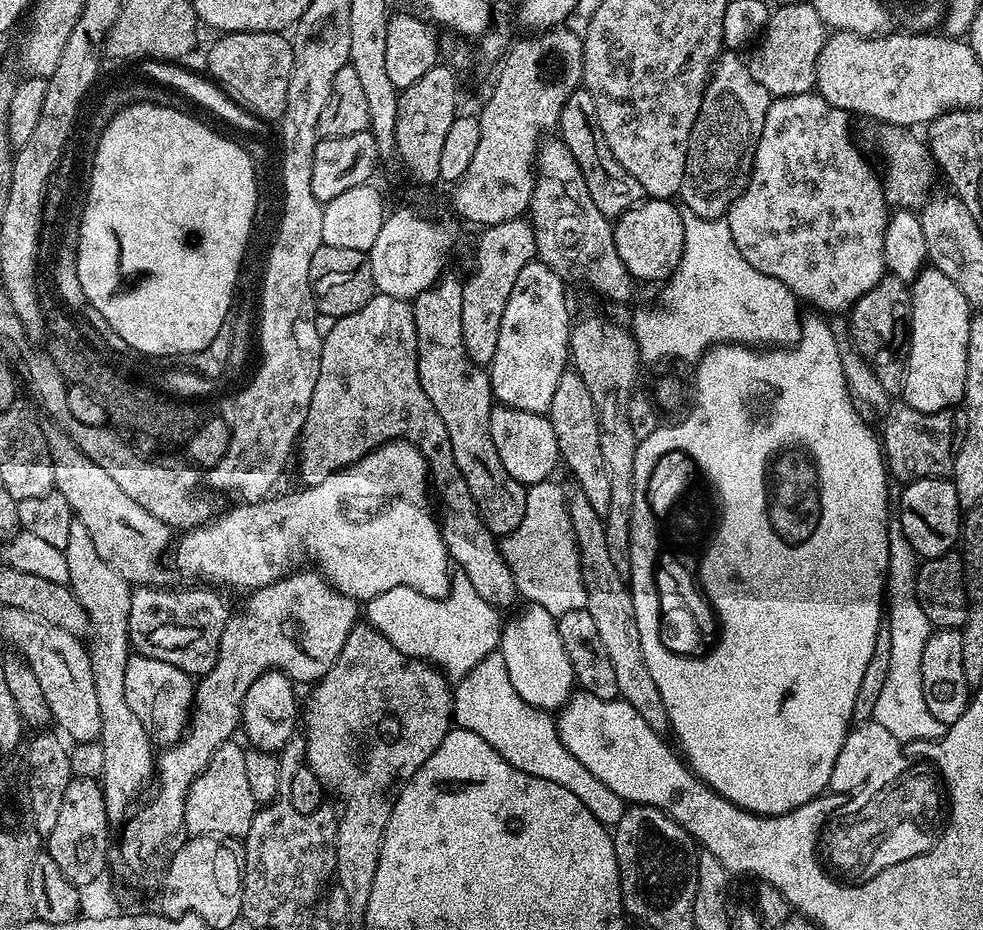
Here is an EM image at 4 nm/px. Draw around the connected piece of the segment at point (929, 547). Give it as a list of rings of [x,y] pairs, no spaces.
[[[935,476],[909,480],[901,488],[904,489],[900,492],[898,519],[908,544],[914,546],[917,557],[933,560],[953,551],[962,536],[962,509],[958,502],[956,485],[951,479]]]

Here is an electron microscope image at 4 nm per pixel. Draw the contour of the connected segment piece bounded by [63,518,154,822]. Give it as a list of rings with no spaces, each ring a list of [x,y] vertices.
[[[74,518],[70,522],[70,539],[67,540],[63,550],[66,554],[66,566],[70,570],[67,585],[78,598],[82,610],[86,610],[88,615],[90,643],[87,650],[94,670],[94,691],[98,693],[100,715],[98,742],[102,746],[102,755],[106,757],[102,777],[106,814],[109,821],[116,822],[120,819],[123,821],[137,803],[136,792],[142,791],[144,787],[147,789],[154,780],[154,751],[152,752],[154,741],[149,736],[146,726],[138,722],[134,710],[130,710],[126,702],[124,671],[130,655],[128,634],[130,617],[134,612],[134,592],[128,581],[122,578],[122,574],[118,574],[118,570],[102,562],[102,557],[94,547],[94,541],[90,539],[86,526],[82,526],[82,522]]]

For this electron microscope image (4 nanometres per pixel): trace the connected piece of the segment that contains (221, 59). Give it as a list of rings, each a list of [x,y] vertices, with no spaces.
[[[225,32],[215,38],[208,52],[207,75],[251,116],[265,122],[278,122],[286,110],[290,70],[294,70],[291,39],[279,32]]]

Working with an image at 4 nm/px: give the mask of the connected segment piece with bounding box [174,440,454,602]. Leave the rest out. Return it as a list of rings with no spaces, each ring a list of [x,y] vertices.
[[[389,440],[388,443],[380,445],[372,452],[367,452],[360,461],[342,469],[340,472],[330,474],[323,482],[310,484],[299,489],[301,492],[292,492],[289,496],[276,496],[259,500],[257,504],[237,503],[236,508],[229,510],[225,516],[217,515],[208,521],[207,524],[201,524],[198,528],[187,529],[184,536],[175,541],[174,552],[176,548],[176,564],[184,572],[189,572],[192,576],[201,576],[201,581],[216,584],[230,584],[234,588],[248,588],[255,590],[265,588],[267,584],[273,584],[284,576],[288,576],[297,566],[304,566],[309,560],[309,565],[315,566],[320,575],[340,593],[341,596],[351,596],[357,602],[367,602],[375,598],[378,594],[386,594],[386,590],[394,590],[398,586],[406,586],[410,590],[418,590],[418,594],[426,594],[426,598],[438,598],[441,600],[447,596],[448,589],[452,586],[453,569],[450,567],[448,551],[442,542],[440,533],[440,522],[437,513],[428,505],[427,492],[430,492],[430,477],[428,474],[428,463],[414,445],[406,440]]]

